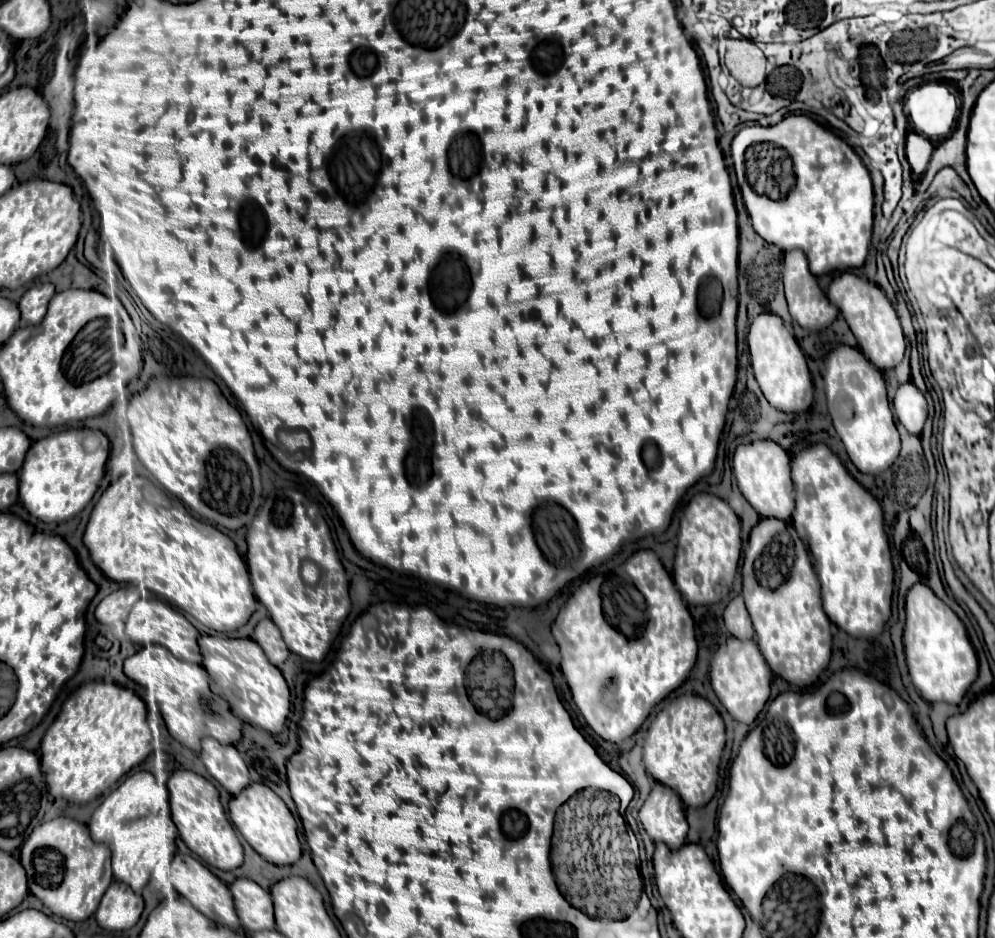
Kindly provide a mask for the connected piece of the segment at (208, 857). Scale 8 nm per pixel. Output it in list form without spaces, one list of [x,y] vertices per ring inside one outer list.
[[[176,769],[168,779],[168,791],[172,819],[190,851],[196,853],[206,865],[214,865],[218,869],[236,869],[238,865],[242,865],[242,845],[236,839],[236,833],[224,813],[216,787],[198,773]]]

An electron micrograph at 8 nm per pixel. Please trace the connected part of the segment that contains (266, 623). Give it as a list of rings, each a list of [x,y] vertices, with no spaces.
[[[264,617],[258,621],[258,625],[254,627],[254,641],[264,649],[266,657],[270,659],[272,665],[282,665],[286,661],[286,657],[290,655],[278,627],[272,623],[272,619]]]

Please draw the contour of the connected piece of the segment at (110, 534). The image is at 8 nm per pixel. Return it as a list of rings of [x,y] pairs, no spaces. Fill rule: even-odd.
[[[124,473],[112,481],[94,505],[84,531],[84,543],[90,549],[94,565],[112,581],[132,583],[122,587],[128,593],[136,593],[136,603],[142,598],[138,585],[146,585],[150,591],[168,599],[176,610],[184,611],[184,616],[188,621],[192,620],[194,627],[198,627],[200,621],[200,629],[196,628],[200,636],[211,634],[211,631],[226,634],[242,627],[254,613],[256,599],[250,587],[248,569],[236,551],[234,541],[214,525],[196,519],[186,507],[170,507],[170,501],[168,505],[160,505],[162,497],[164,495],[158,493],[156,485],[142,475]]]

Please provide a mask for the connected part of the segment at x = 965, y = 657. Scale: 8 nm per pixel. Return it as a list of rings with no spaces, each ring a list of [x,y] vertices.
[[[924,583],[910,587],[906,595],[904,649],[914,687],[924,699],[960,703],[978,675],[978,659],[958,615]]]

